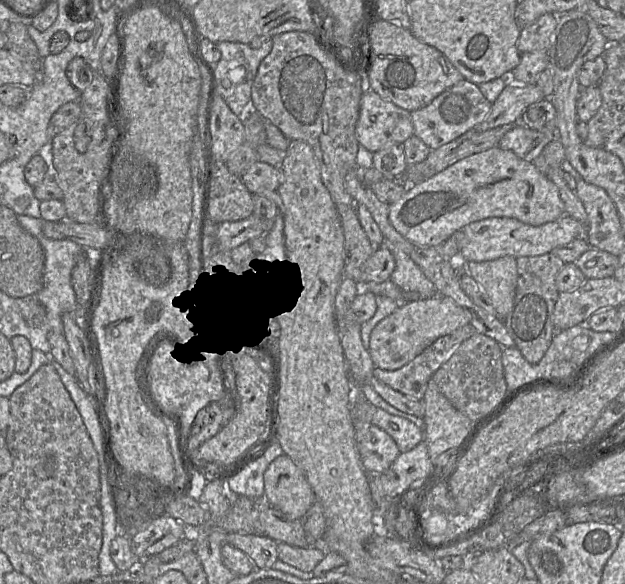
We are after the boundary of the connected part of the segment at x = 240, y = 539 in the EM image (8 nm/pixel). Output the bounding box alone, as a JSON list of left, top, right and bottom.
[225,532,278,568]

